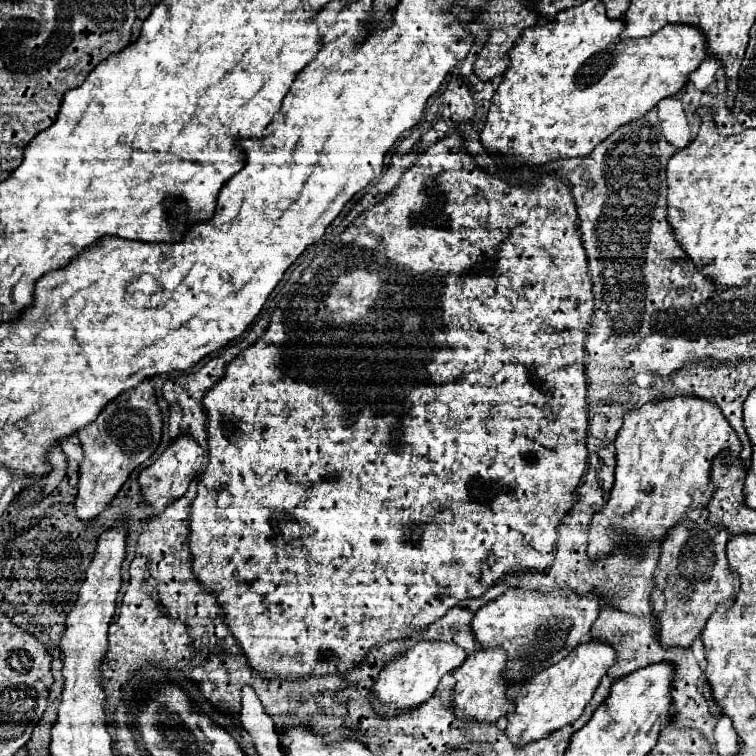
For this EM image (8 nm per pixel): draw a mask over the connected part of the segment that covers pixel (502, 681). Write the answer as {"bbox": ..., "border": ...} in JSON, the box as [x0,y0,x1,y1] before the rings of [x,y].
{"bbox":[452,648,514,722],"border":[[[480,648],[478,652],[470,654],[462,666],[458,666],[452,676],[456,678],[454,686],[454,710],[460,720],[476,718],[482,722],[496,722],[500,716],[514,710],[514,702],[506,696],[506,652],[502,648]]]}

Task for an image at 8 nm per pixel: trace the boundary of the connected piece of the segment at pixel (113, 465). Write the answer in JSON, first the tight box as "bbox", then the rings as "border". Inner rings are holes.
{"bbox":[76,380,162,520],"border":[[[148,380],[138,384],[134,390],[116,396],[102,414],[86,430],[76,432],[84,450],[84,462],[80,462],[80,480],[76,496],[76,514],[82,520],[96,518],[126,482],[128,474],[144,464],[158,448],[162,438],[162,416],[156,402],[154,388]]]}

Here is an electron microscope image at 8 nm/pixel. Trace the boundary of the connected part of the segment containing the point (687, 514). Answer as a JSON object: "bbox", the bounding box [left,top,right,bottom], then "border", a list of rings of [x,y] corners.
{"bbox":[588,396,742,556],"border":[[[672,396],[660,398],[654,402],[644,404],[642,408],[628,410],[624,414],[624,424],[616,436],[616,470],[614,470],[614,488],[610,492],[608,504],[594,514],[588,538],[588,554],[602,556],[612,550],[612,544],[624,540],[658,540],[668,534],[668,530],[684,518],[698,518],[706,508],[708,500],[714,494],[712,482],[712,460],[728,450],[734,458],[740,456],[742,444],[740,438],[734,434],[734,428],[724,418],[722,410],[698,396]]]}

